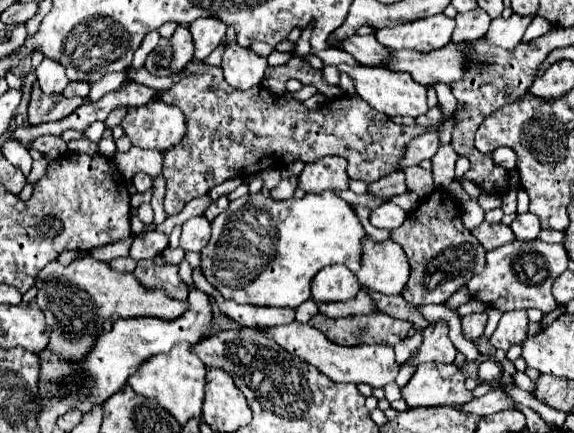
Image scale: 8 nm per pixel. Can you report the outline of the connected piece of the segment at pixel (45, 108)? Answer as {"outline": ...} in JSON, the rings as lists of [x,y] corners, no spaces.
{"outline":[[[33,84],[27,122],[37,126],[37,124],[61,120],[61,118],[69,116],[81,104],[83,104],[83,98],[65,98],[61,94],[55,94],[53,98],[49,98],[41,92],[41,88],[37,84]]]}

